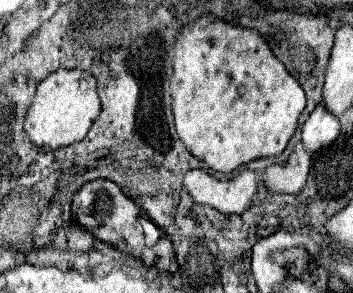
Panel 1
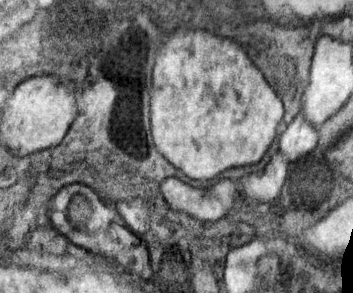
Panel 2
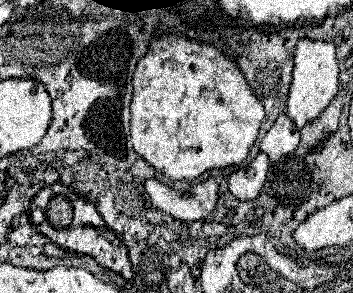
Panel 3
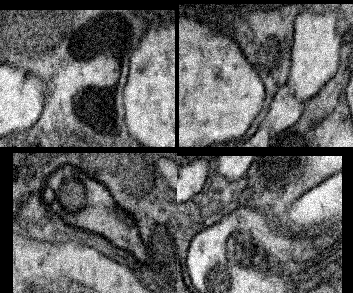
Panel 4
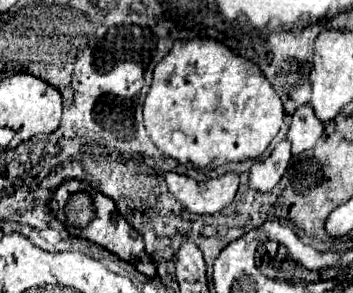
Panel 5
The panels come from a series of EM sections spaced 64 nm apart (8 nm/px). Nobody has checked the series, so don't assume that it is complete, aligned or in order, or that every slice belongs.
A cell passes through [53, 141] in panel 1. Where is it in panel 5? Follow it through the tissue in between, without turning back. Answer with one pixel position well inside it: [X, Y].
[27, 105]

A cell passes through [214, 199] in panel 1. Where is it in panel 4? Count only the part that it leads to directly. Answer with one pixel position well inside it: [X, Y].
[177, 188]

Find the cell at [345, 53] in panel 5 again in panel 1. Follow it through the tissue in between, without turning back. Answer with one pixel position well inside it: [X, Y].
[352, 68]

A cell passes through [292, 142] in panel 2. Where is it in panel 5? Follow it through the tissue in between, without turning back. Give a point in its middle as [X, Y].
[305, 131]

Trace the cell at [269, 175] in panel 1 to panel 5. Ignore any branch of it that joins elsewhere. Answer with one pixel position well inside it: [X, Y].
[265, 176]

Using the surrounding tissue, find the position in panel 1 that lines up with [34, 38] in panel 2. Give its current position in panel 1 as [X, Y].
[54, 35]

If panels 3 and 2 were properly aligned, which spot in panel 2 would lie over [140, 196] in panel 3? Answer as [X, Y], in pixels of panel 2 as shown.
[161, 195]

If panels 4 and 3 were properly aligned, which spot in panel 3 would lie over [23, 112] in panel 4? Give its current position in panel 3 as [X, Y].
[28, 128]

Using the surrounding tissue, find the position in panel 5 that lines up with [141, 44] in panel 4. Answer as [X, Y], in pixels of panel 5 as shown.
[165, 54]

